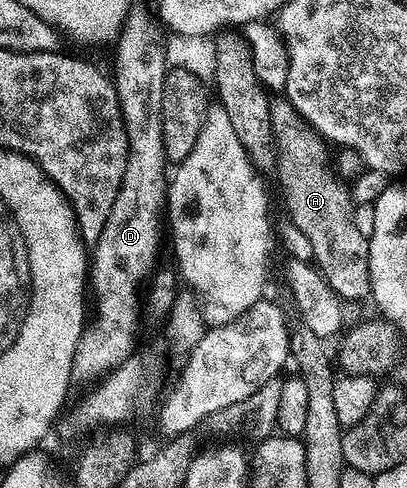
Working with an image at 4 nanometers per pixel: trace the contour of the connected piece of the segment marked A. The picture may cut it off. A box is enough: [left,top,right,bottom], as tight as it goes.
[270,96,371,302]

